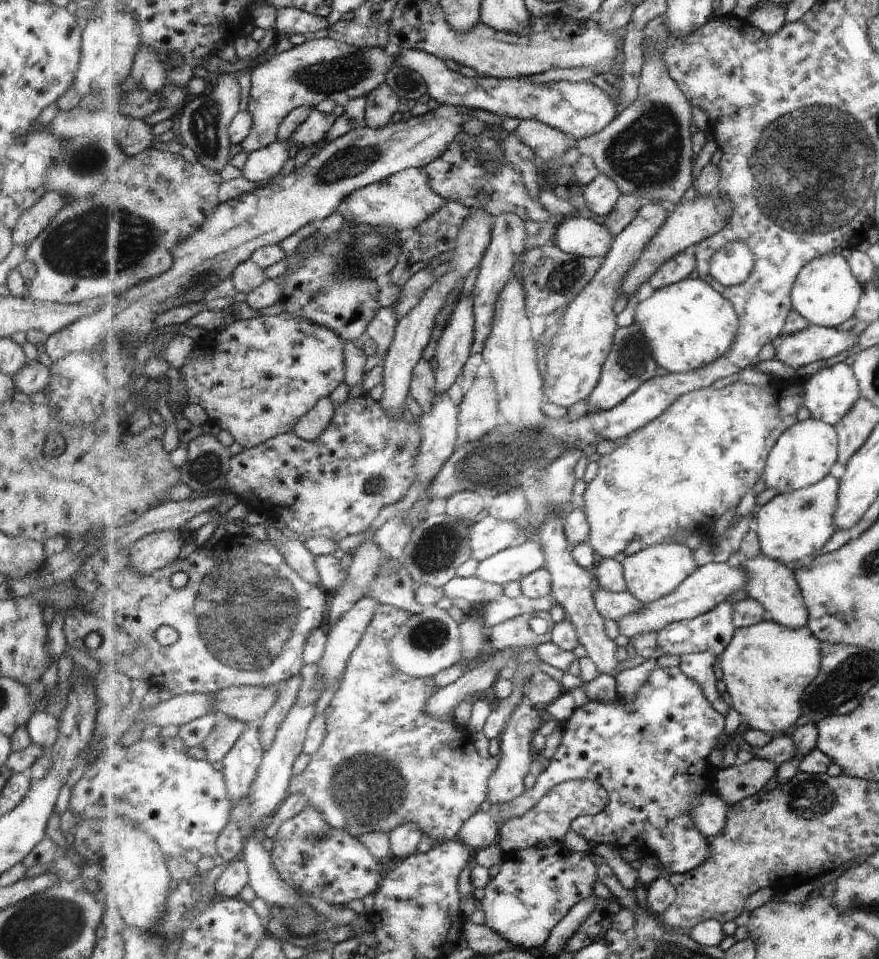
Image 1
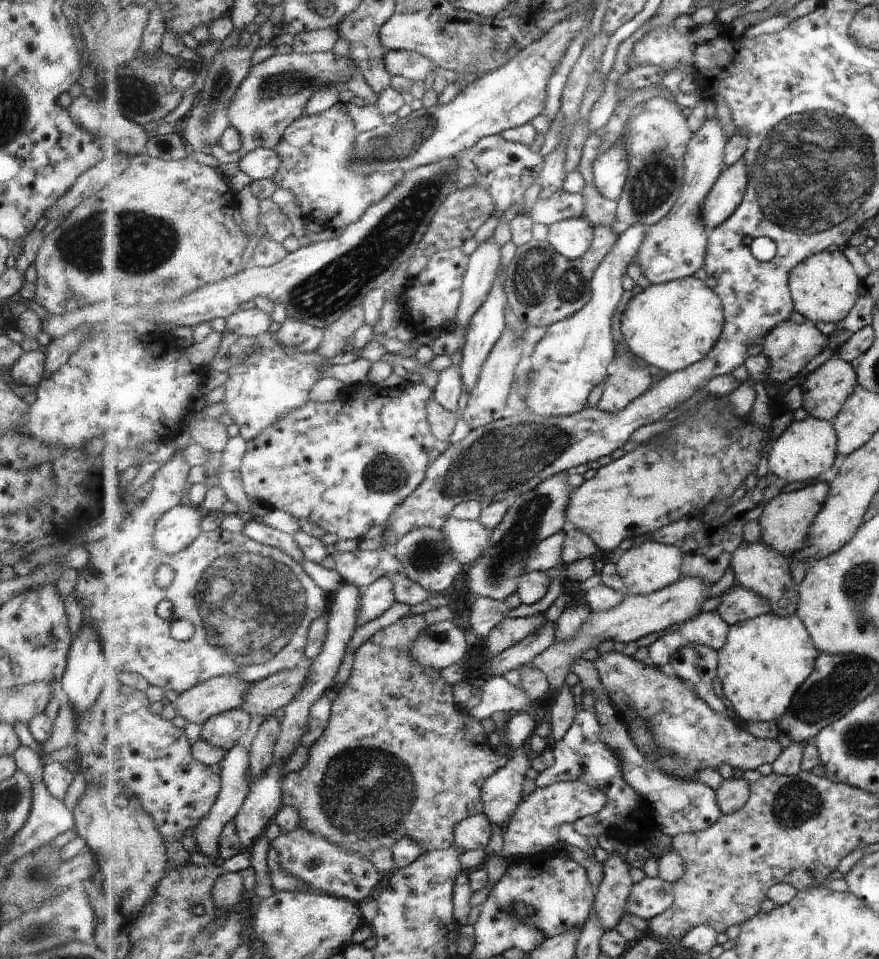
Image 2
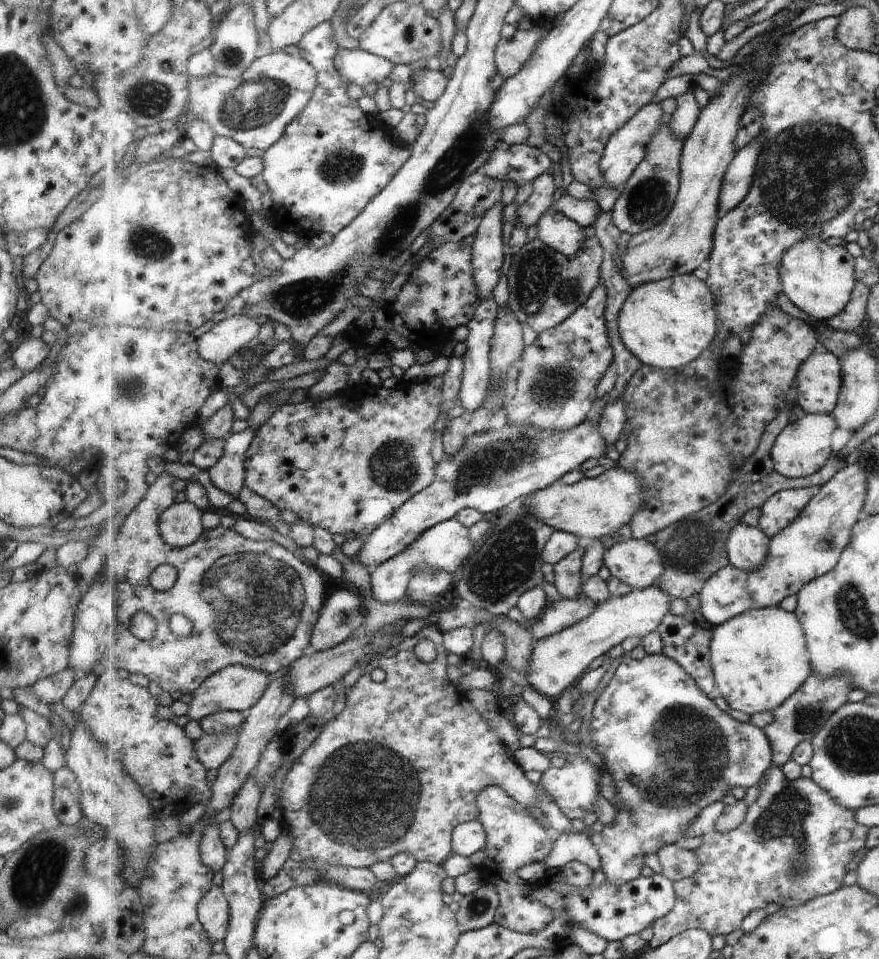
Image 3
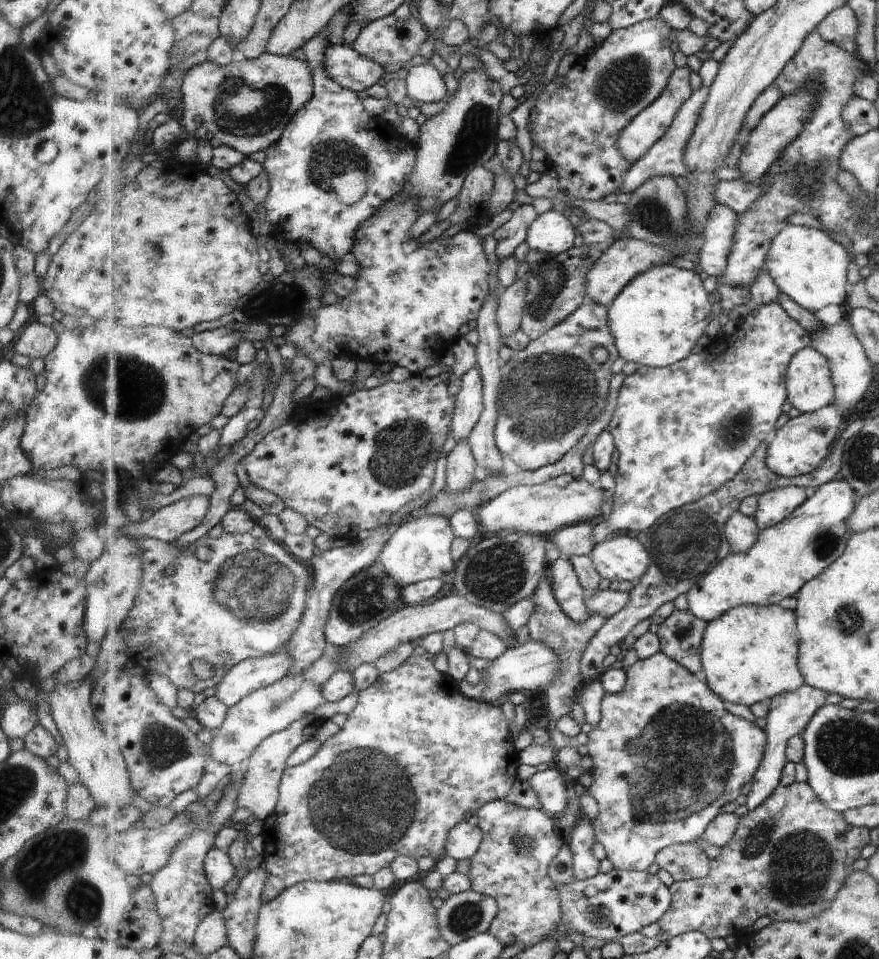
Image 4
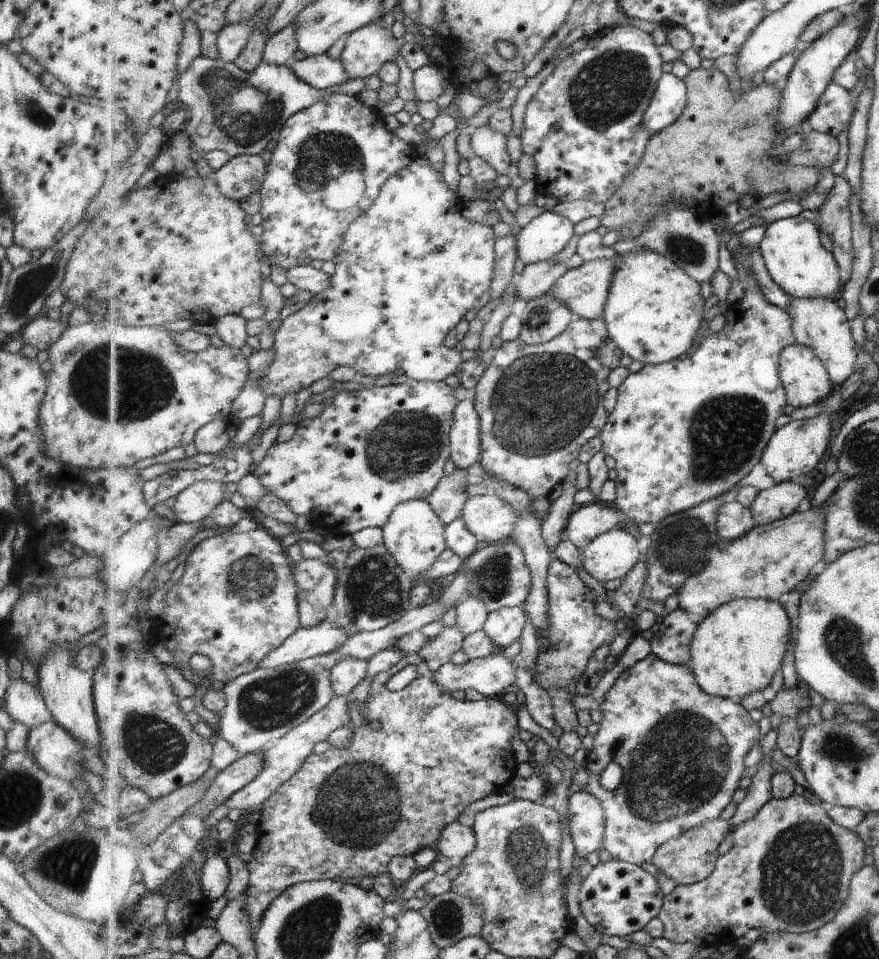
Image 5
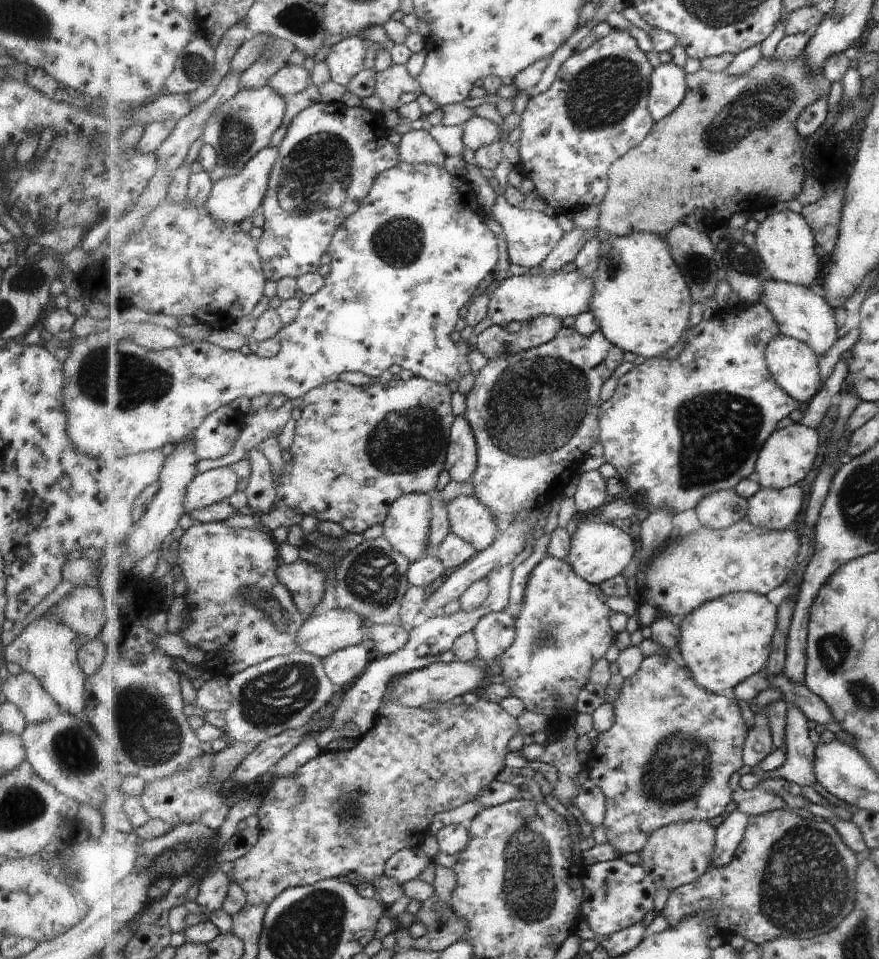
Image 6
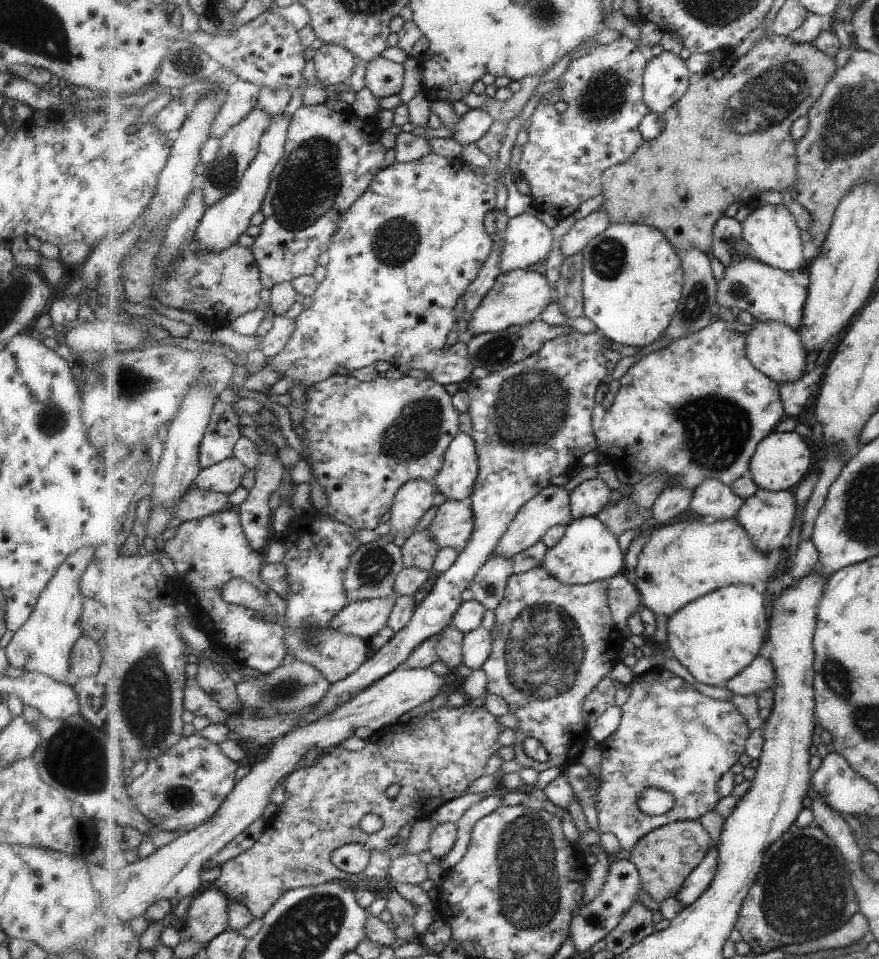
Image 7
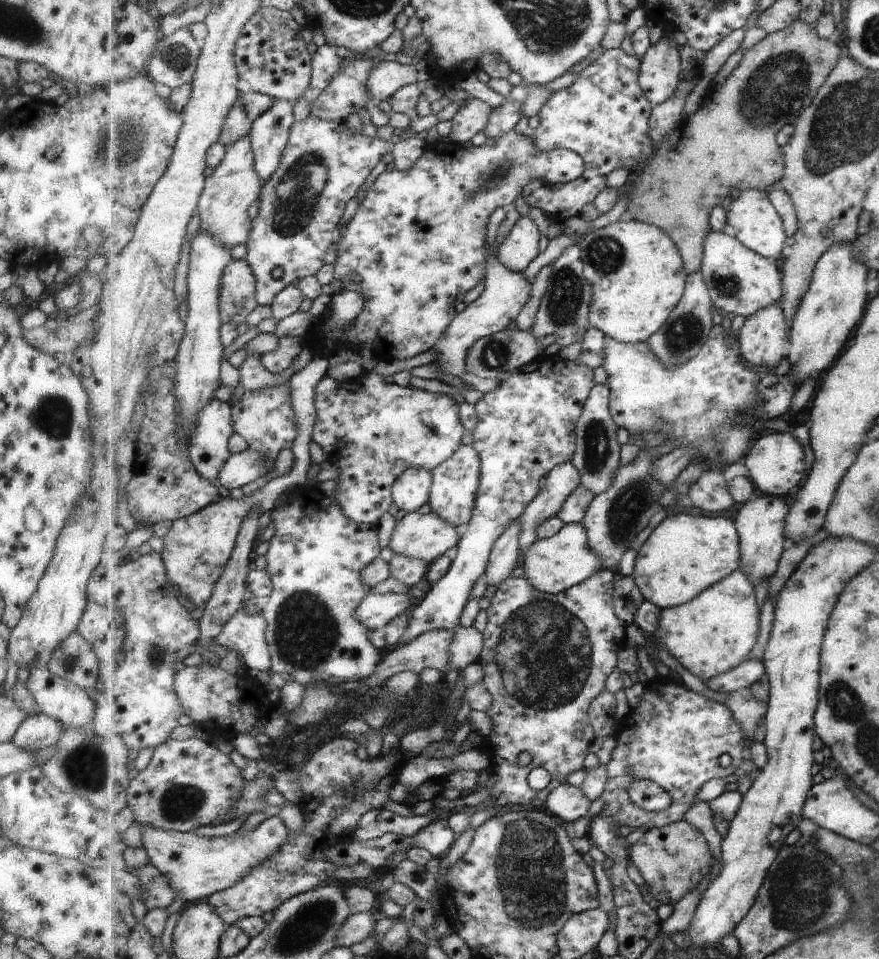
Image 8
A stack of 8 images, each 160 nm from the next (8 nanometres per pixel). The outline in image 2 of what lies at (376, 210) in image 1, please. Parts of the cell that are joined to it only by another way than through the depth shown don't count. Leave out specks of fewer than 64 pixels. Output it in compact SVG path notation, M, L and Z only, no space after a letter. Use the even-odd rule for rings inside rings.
M339 103L319 114L303 115L285 130L276 153L281 159L281 166L272 176L272 182L277 188L289 191L298 201L305 220L321 220L327 228L345 230L349 225L357 222L367 214L368 210L382 201L403 180L405 171L393 170L390 173L375 173L365 177L364 173L354 171L354 166L349 159L356 152L357 139L361 134L354 121L353 115L345 103Z

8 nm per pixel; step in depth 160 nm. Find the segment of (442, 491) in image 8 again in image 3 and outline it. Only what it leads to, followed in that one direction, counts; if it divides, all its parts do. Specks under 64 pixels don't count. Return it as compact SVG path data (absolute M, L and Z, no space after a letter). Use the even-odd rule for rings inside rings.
M492 296L482 298L481 304L479 304L477 310L475 310L475 318L467 325L470 329L470 334L466 340L468 350L463 355L464 375L460 390L460 404L466 411L467 416L482 407L482 404L485 403L488 398L488 392L491 390L492 368L490 363L490 340L496 327L495 321L499 307Z

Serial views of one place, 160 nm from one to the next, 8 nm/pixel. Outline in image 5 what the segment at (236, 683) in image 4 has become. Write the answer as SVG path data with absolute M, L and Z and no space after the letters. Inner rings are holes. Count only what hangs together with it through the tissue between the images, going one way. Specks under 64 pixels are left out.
M325 619L315 626L302 626L261 661L259 667L276 669L303 659L328 655L339 650L351 637L352 634L340 627L335 620Z

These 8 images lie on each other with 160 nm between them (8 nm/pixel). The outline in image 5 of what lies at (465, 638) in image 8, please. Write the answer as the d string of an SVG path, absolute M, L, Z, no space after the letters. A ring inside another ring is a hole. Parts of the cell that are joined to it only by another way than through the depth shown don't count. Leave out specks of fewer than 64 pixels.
M503 607L488 613L484 631L496 644L497 650L502 650L520 640L527 619L523 607Z

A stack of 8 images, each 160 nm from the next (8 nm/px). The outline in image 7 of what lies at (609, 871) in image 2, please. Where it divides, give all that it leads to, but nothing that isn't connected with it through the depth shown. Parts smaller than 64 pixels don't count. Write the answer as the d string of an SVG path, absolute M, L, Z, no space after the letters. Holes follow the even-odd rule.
M651 668L634 676L629 685L631 693L621 706L621 727L599 746L601 750L601 774L599 802L599 834L611 833L619 838L625 851L634 850L647 834L673 822L700 821L707 812L717 810L723 797L719 796L717 782L737 762L745 762L745 744L752 731L741 712L729 701L713 700L701 695L699 690L674 673ZM645 788L659 788L675 798L675 806L663 815L649 815L639 808L639 798Z

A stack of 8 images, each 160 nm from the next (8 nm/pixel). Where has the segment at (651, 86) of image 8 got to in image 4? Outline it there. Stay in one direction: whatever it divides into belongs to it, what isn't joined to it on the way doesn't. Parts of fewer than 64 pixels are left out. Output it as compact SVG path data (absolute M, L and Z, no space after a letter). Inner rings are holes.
M687 66L676 69L664 93L651 106L642 110L641 114L638 114L627 128L623 129L618 142L620 151L633 164L643 158L651 150L651 147L665 136L665 133L674 123L677 113L693 96L694 88L691 87L691 82L689 82L689 71L691 70Z

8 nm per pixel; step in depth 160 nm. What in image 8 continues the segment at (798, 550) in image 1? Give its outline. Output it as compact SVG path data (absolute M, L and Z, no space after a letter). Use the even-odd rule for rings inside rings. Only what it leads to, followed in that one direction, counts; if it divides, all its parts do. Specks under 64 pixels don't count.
M757 495L753 500L743 504L736 516L735 523L740 534L740 553L743 566L753 586L757 586L764 576L774 577L778 571L780 560L788 547L787 536L784 534L790 499L780 499L769 495Z

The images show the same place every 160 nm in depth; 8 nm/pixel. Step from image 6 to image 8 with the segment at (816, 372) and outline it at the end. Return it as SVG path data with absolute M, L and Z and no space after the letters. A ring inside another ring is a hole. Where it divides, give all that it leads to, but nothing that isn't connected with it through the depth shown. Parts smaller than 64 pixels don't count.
M780 303L752 314L737 338L742 358L753 365L778 370L792 349L790 330Z

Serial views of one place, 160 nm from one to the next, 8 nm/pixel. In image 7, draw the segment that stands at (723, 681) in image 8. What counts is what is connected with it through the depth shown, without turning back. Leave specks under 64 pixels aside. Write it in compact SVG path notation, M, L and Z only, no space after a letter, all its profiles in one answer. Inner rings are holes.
M757 657L748 669L743 670L739 676L728 682L725 687L735 695L757 695L767 690L775 690L777 674L771 660Z

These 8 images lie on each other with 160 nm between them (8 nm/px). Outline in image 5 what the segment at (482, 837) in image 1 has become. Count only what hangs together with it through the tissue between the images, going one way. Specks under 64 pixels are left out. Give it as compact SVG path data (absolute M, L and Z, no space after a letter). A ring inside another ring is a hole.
M455 821L440 832L437 851L458 862L468 857L477 846L475 831L470 823Z

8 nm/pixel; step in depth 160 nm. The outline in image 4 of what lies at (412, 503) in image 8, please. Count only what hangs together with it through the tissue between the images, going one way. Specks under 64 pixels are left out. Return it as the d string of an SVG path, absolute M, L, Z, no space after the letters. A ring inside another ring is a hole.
M425 513L418 517L409 517L398 526L392 538L388 540L379 560L387 574L401 589L424 580L442 579L451 570L455 570L456 562L452 557L455 538L456 534L447 516Z

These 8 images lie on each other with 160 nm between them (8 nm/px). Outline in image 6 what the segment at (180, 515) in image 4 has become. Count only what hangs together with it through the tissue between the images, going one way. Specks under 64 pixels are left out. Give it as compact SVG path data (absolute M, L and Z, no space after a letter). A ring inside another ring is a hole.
M232 467L199 472L186 490L184 507L187 514L231 498L239 490L239 479L240 476Z

